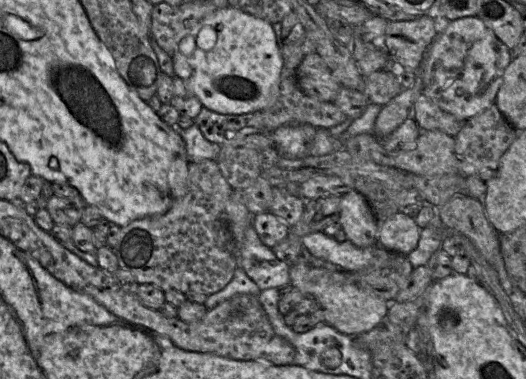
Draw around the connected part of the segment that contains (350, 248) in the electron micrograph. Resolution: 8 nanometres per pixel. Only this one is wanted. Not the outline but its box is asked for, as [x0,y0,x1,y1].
[301,231,379,272]

